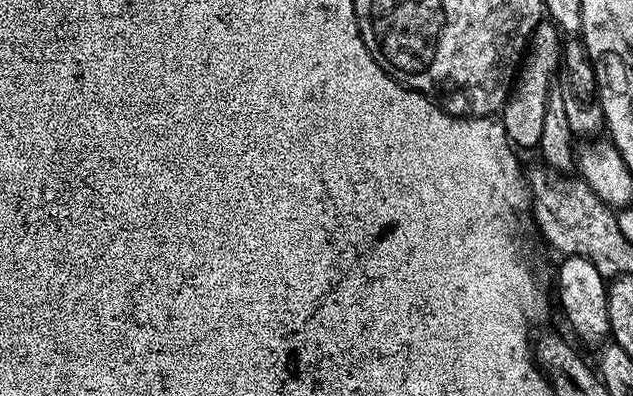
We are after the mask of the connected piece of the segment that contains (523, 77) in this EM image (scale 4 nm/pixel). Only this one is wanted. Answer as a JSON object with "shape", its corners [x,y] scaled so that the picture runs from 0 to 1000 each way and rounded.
{"shape":[[[856,61],[844,78],[844,93],[828,139],[828,164],[820,174],[815,215],[799,250],[799,265],[790,280],[790,303],[799,338],[814,371],[848,371],[855,354],[855,326],[859,316],[861,255],[866,253],[869,210],[877,205],[885,177],[885,76],[875,61]]]}

